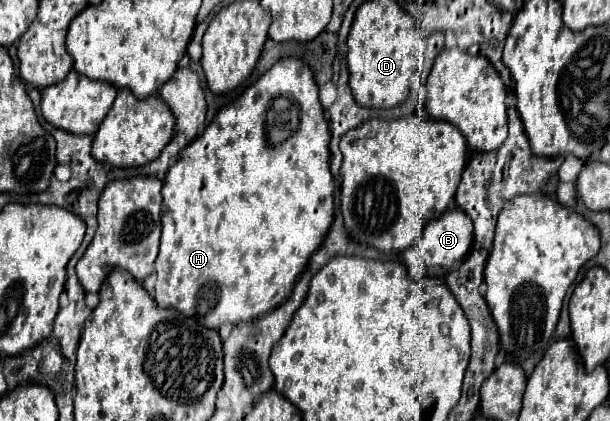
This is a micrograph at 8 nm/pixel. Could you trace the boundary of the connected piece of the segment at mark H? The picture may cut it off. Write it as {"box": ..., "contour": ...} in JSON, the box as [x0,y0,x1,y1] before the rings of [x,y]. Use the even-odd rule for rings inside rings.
{"box":[154,57,334,329],"contour":[[[286,57],[274,63],[254,85],[250,85],[240,99],[236,99],[232,105],[224,107],[214,121],[206,127],[206,131],[194,139],[192,145],[180,153],[178,161],[170,167],[164,187],[162,187],[162,237],[160,237],[160,253],[156,259],[156,289],[154,289],[154,301],[160,309],[174,307],[180,313],[194,317],[200,325],[218,329],[222,323],[244,323],[260,317],[262,313],[268,313],[276,309],[288,295],[292,293],[292,287],[296,283],[296,277],[304,271],[310,255],[320,247],[324,241],[328,227],[334,219],[334,181],[330,173],[330,129],[324,119],[322,105],[318,101],[318,85],[312,77],[310,67],[296,59]]]}

